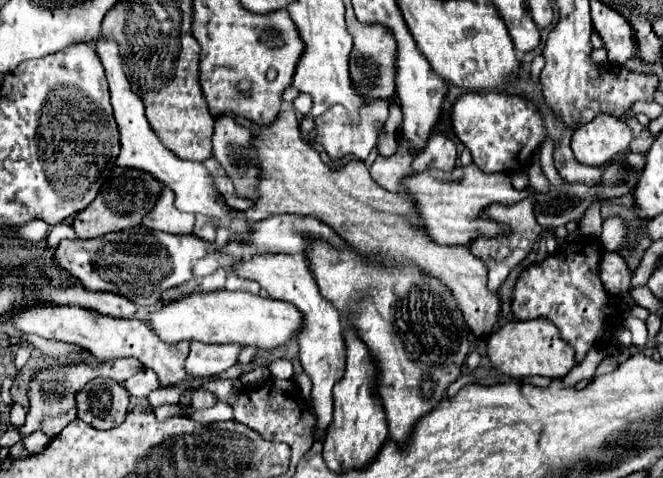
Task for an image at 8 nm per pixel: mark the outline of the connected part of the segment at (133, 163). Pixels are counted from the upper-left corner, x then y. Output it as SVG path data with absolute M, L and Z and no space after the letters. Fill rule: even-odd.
M99 38L95 44L95 52L103 62L107 80L109 80L109 90L111 90L111 104L113 104L113 112L115 112L115 120L119 124L119 134L121 134L121 152L117 156L117 166L125 166L125 168L139 168L143 172L151 172L159 182L163 182L165 186L169 186L175 192L175 204L181 212L193 212L193 214L207 214L215 220L217 226L231 226L231 238L239 238L249 230L249 222L245 222L245 218L229 218L225 214L225 210L217 204L217 190L213 180L209 178L207 170L203 168L203 164L197 162L183 162L179 158L175 158L155 136L155 132L151 130L147 118L145 118L145 108L143 108L143 100L131 92L131 84L123 72L121 66L121 56L119 56L119 48L115 44L115 40L105 40Z

